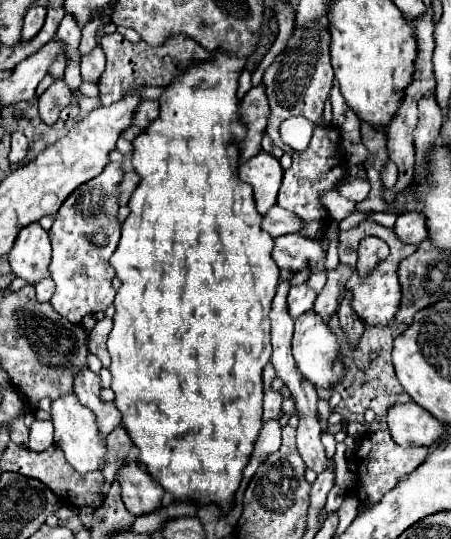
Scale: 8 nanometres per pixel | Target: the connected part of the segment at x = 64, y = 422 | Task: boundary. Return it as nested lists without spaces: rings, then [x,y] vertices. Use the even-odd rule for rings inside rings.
[[[73,393],[61,395],[59,399],[51,403],[51,423],[55,427],[55,445],[65,451],[65,457],[73,465],[75,471],[87,473],[87,471],[103,469],[107,445],[97,435],[95,415],[91,415],[91,411],[87,411],[87,407],[83,407],[79,399],[75,399]]]

